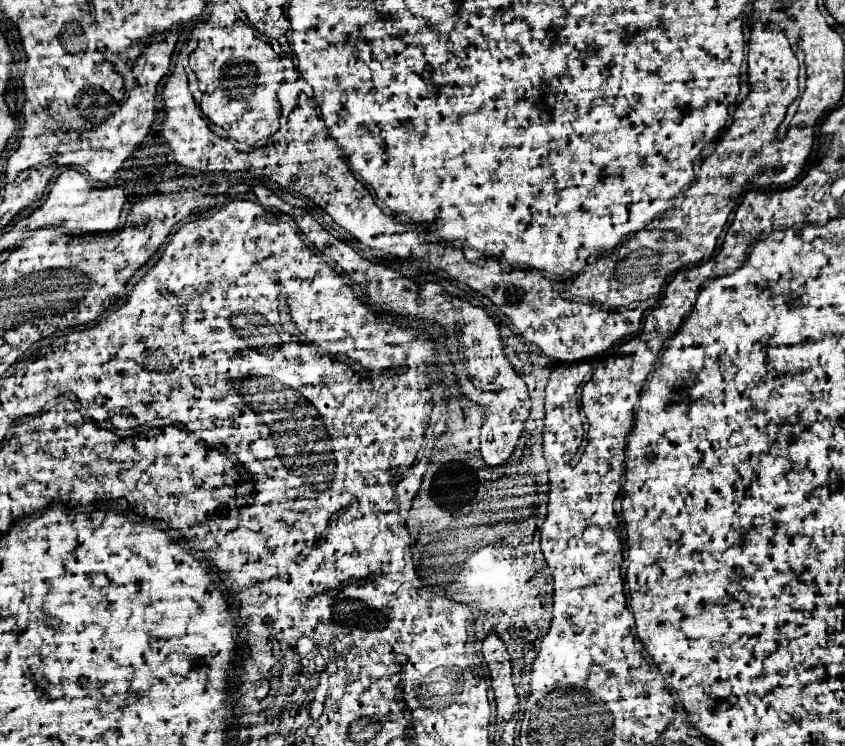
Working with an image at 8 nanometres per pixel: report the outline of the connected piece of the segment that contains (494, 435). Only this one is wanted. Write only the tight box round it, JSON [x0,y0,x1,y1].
[456,362,531,466]

